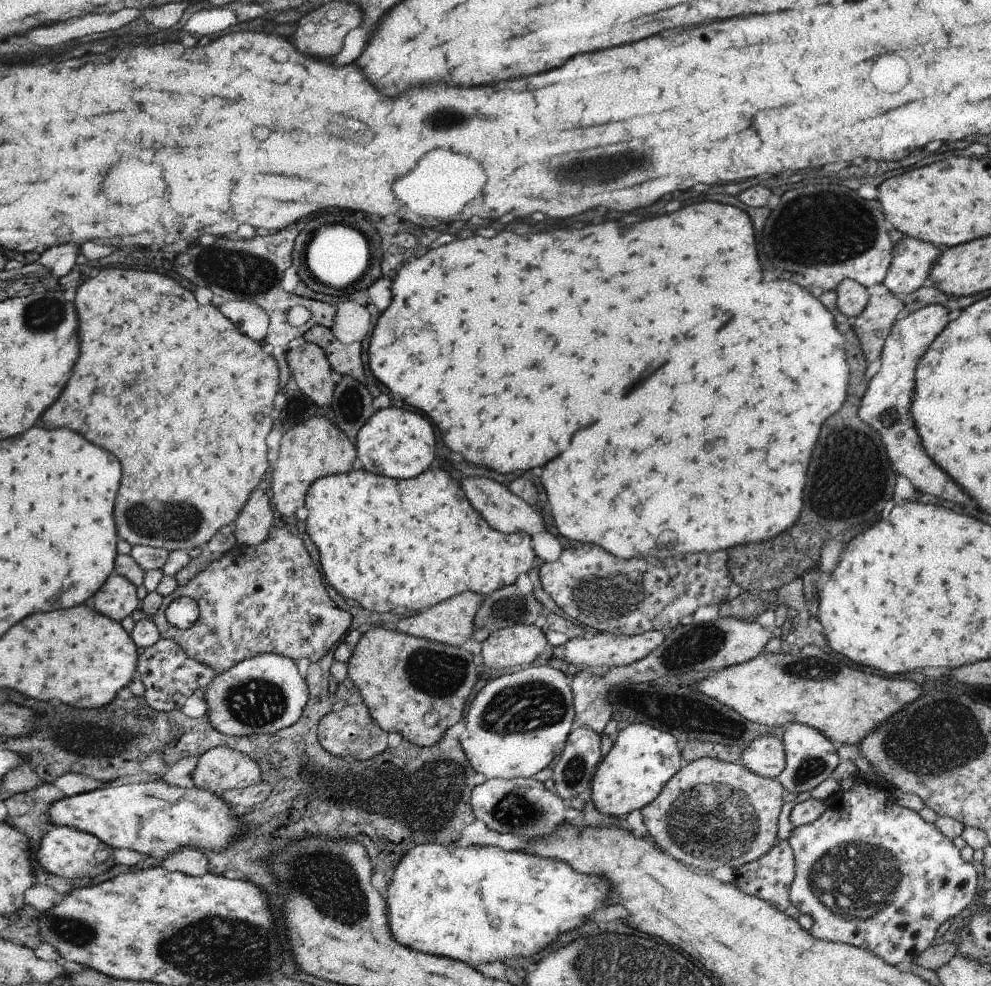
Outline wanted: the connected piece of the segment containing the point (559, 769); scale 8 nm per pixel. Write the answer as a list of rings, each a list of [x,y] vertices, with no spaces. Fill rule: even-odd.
[[[589,728],[571,730],[561,754],[551,766],[555,796],[569,802],[589,792],[599,762],[599,734]]]

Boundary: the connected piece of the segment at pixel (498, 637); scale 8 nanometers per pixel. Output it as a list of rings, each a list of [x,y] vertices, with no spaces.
[[[521,624],[491,632],[479,648],[485,666],[513,668],[533,662],[545,648],[545,636],[539,628]]]

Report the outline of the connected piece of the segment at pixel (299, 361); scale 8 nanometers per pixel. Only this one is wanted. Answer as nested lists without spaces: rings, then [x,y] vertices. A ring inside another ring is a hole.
[[[305,344],[303,348],[289,350],[285,358],[297,388],[317,406],[329,406],[335,392],[335,382],[331,380],[331,366],[323,350],[315,344]]]

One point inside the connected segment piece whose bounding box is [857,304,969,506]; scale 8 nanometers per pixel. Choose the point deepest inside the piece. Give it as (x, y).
(886, 405)

